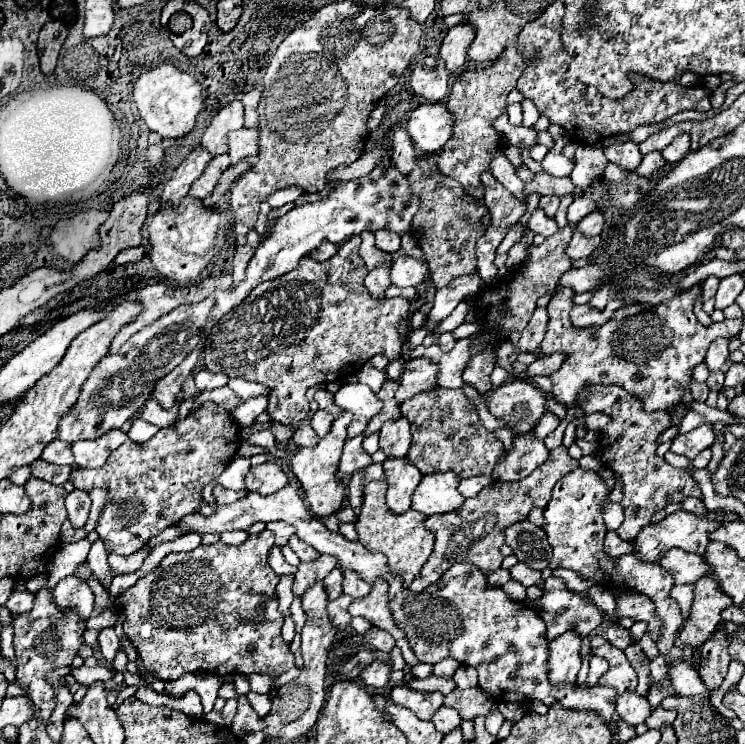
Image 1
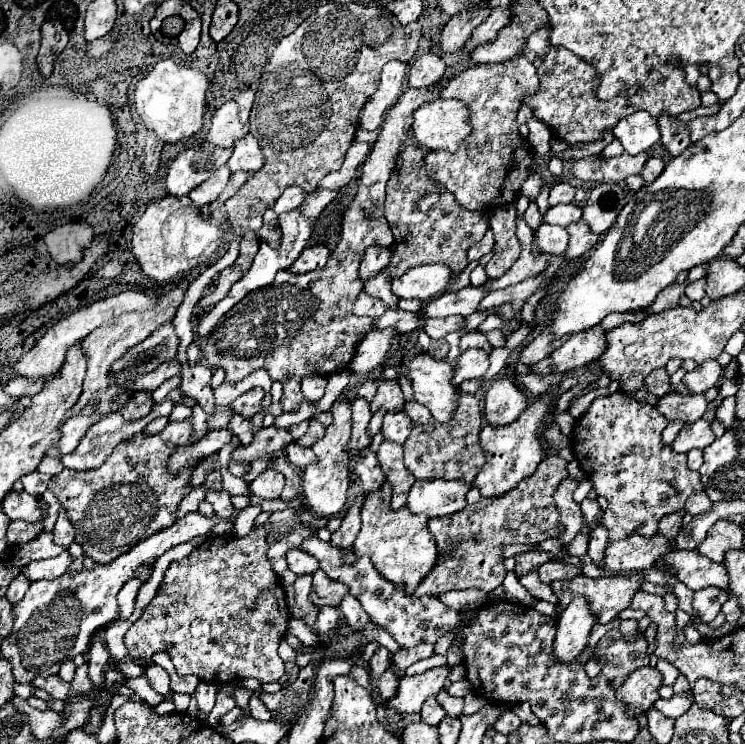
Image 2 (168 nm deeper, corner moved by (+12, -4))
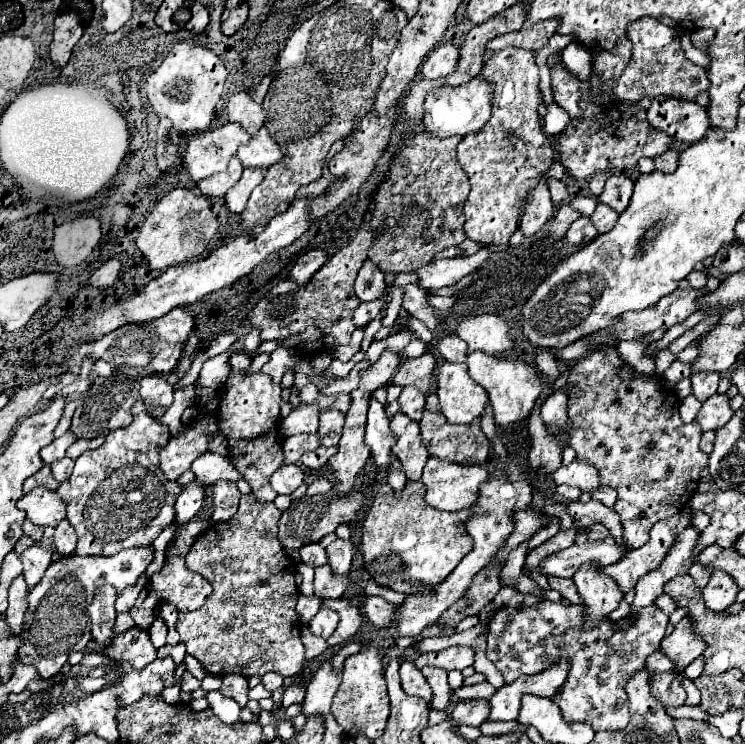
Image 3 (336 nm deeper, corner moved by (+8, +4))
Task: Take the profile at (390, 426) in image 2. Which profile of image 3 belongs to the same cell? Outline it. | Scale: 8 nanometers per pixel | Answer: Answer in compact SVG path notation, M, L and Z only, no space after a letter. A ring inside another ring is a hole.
M404 388L398 402L400 402L400 412L404 412L408 418L412 418L416 422L422 418L424 394L418 388Z

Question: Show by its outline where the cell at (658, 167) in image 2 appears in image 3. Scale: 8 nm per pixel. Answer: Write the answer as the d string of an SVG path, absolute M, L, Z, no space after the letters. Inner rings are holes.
M666 150L664 154L654 158L654 166L656 166L656 170L660 170L664 174L672 174L676 170L676 160L678 160L678 152L676 150Z

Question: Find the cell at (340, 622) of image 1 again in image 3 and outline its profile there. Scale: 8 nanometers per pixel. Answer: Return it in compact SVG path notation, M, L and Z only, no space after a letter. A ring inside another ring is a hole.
M320 608L308 626L316 636L328 638L336 630L336 624L338 624L338 614L330 608Z

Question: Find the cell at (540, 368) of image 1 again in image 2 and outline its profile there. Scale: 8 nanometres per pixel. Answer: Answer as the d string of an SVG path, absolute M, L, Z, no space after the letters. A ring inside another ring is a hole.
M596 326L588 332L572 334L558 350L554 350L550 356L554 360L554 372L566 372L572 368L582 368L584 364L590 364L596 360L596 356L604 354L604 348L608 346L606 330Z

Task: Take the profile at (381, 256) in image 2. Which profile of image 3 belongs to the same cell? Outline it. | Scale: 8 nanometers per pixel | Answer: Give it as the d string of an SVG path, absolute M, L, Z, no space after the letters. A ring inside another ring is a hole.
M366 260L364 266L360 268L358 272L358 278L356 278L356 296L362 300L362 302L370 302L378 296L384 294L384 274L380 272L378 264L374 264L372 260Z

